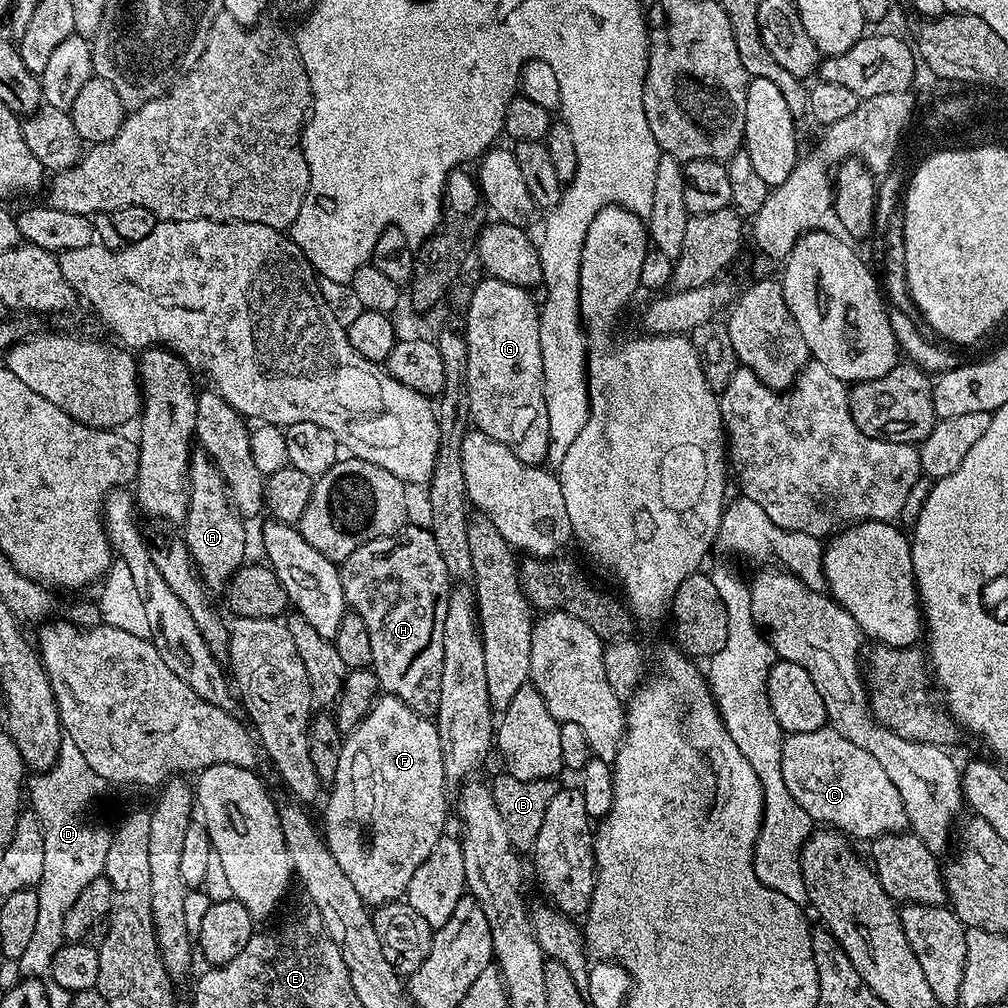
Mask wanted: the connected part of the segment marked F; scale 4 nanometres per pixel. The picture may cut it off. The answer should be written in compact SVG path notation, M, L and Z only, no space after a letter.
M384 694L376 700L372 708L362 718L362 722L358 727L347 733L345 740L348 741L339 745L338 774L332 785L330 785L332 797L329 798L328 809L324 812L322 834L334 860L342 868L342 873L346 874L346 877L353 883L355 890L357 890L365 904L368 906L391 904L399 901L407 893L410 878L414 878L414 870L418 870L418 866L422 866L422 862L426 862L430 850L434 850L434 846L446 832L444 823L448 820L448 812L450 816L450 796L448 800L447 786L449 787L449 785L446 783L444 774L444 755L440 745L440 735L435 723L429 717L422 716L410 706L406 706L397 696Z

